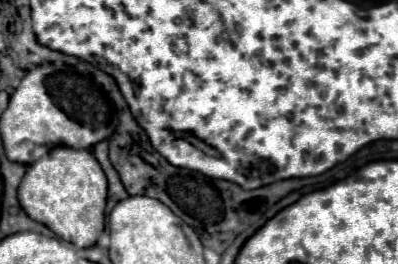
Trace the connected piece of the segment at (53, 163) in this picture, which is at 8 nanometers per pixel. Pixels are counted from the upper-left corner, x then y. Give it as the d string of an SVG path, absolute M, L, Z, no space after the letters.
M53 147L47 157L41 157L27 167L27 173L19 185L19 203L25 213L47 225L61 241L77 247L93 247L105 227L105 201L107 179L87 149Z

